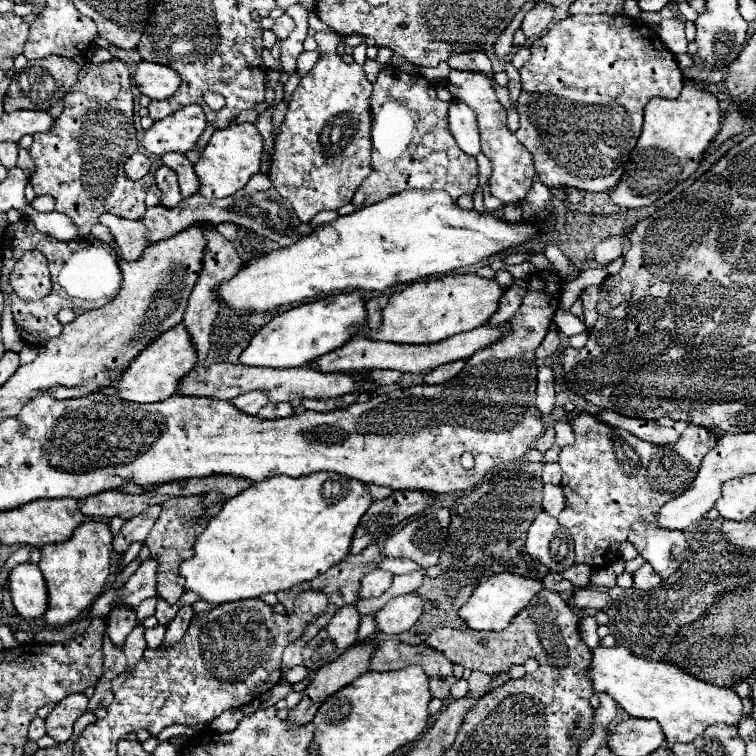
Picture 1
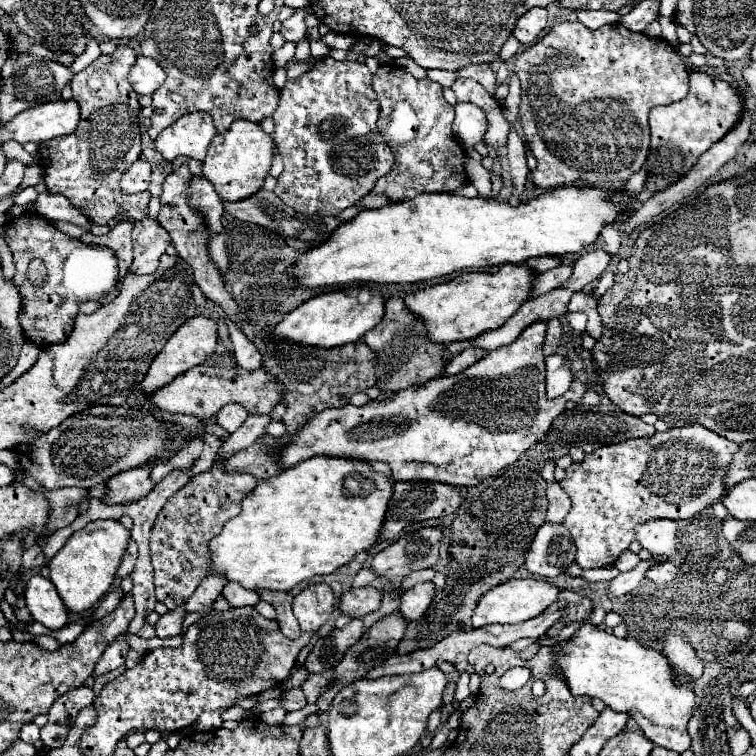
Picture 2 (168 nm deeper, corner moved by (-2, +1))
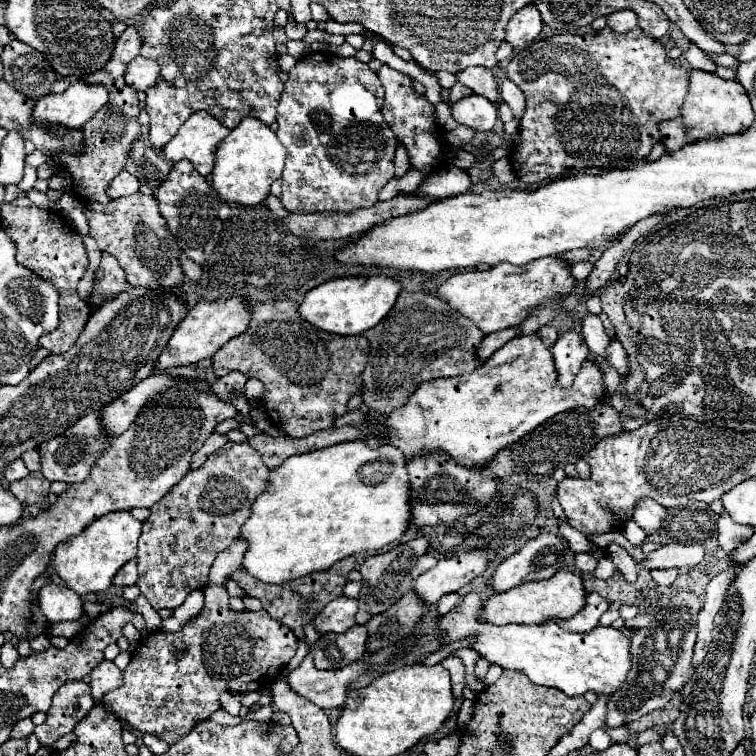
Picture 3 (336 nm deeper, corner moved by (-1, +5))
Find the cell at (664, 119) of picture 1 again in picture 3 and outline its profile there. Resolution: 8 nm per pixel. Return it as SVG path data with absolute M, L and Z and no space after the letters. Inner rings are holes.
M691 70L689 72L689 92L683 102L683 114L675 120L661 122L661 138L667 150L679 150L685 144L693 144L703 138L719 138L723 134L737 134L755 122L755 114L745 94L745 88L737 80L723 80L717 74Z

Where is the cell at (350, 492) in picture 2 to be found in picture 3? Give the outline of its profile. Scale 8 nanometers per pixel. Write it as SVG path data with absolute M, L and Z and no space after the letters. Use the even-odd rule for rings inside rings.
M363 440L343 442L307 454L291 456L271 470L267 490L255 500L251 518L241 528L241 538L249 540L243 568L265 584L281 584L291 578L307 576L331 568L337 560L381 550L409 530L409 474L405 454L389 444L369 448Z

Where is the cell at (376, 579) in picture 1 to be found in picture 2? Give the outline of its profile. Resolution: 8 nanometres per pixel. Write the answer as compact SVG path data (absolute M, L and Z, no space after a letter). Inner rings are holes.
M364 586L348 590L340 600L340 610L352 618L363 618L366 614L378 610L382 601L382 590Z

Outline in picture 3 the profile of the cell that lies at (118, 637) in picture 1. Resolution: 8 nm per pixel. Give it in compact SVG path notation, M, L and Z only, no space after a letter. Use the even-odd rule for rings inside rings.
M103 660L103 662L91 672L91 682L89 682L89 686L91 686L91 696L93 696L95 704L101 704L101 698L103 698L107 692L119 688L121 682L123 682L123 672L121 672L113 662Z

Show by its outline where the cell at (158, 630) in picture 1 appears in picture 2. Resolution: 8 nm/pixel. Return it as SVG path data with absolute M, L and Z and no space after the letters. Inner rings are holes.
M178 606L176 610L166 612L166 614L156 622L156 636L160 636L160 638L168 638L168 636L176 636L176 634L180 634L184 616L186 616L184 606Z

